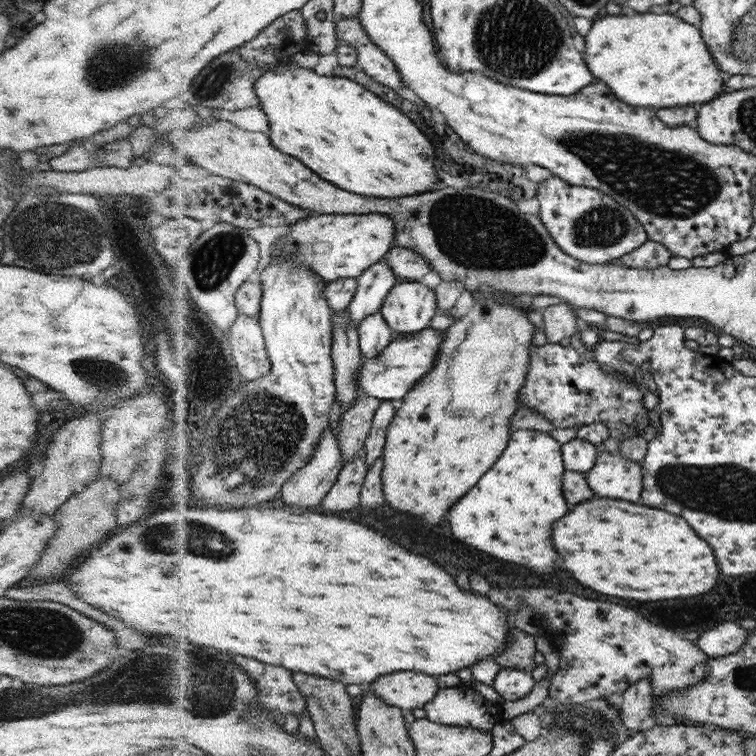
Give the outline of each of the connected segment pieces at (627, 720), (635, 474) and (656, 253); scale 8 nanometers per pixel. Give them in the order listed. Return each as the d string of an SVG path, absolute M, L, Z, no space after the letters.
M640 680L622 693L620 720L632 734L638 733L649 724L655 706L652 696L652 680Z
M602 444L598 450L595 466L585 473L593 494L600 498L638 502L643 494L643 466L624 458L620 450L609 453Z
M649 238L646 243L636 248L636 251L625 255L620 258L620 260L616 260L613 263L626 265L626 267L654 269L668 266L673 255L674 254L672 254L665 245Z

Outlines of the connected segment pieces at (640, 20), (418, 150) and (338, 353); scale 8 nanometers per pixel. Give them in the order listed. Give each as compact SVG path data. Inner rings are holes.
M672 13L606 16L586 34L587 66L622 101L636 106L701 106L720 96L725 74L720 72L702 32ZM592 64L592 66L590 66Z
M294 62L268 69L266 75L256 82L256 92L269 117L270 136L275 146L290 156L294 154L325 180L332 180L344 190L364 196L404 198L422 196L438 182L434 146L428 136L424 136L424 130L391 102L355 80L336 75L322 76L313 68L302 68Z
M346 308L344 312L335 312L333 322L335 324L335 338L333 344L334 360L336 363L336 376L338 384L338 399L345 411L354 408L354 404L360 401L361 397L369 396L363 394L360 387L360 374L364 368L364 356L362 352L362 338L360 338L360 328L356 326L356 322L352 320L350 308Z

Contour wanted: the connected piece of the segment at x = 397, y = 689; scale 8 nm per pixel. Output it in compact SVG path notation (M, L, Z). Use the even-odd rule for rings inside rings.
M396 672L365 685L364 689L363 696L367 696L370 689L374 690L382 700L403 708L406 712L424 708L426 703L435 698L436 690L440 690L436 678L418 672Z

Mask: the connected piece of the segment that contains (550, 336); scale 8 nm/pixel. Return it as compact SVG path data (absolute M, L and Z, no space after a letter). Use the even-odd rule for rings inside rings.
M566 302L542 308L544 334L548 343L564 343L577 328L577 315L574 307Z

